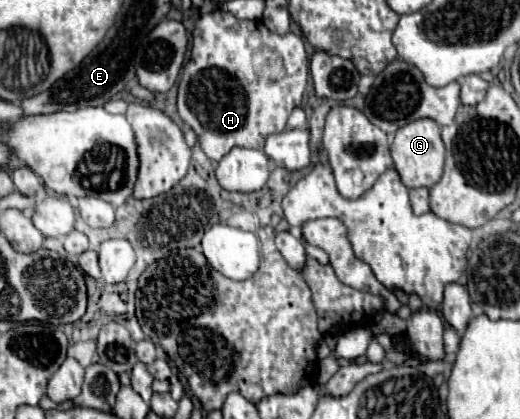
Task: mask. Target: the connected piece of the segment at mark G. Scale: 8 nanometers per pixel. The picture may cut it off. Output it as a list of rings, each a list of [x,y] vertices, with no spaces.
[[[418,119],[412,121],[410,125],[404,125],[402,129],[396,131],[394,143],[390,147],[394,167],[402,177],[402,183],[406,187],[432,187],[440,181],[442,177],[442,167],[444,167],[444,143],[440,139],[440,125],[430,119]]]

